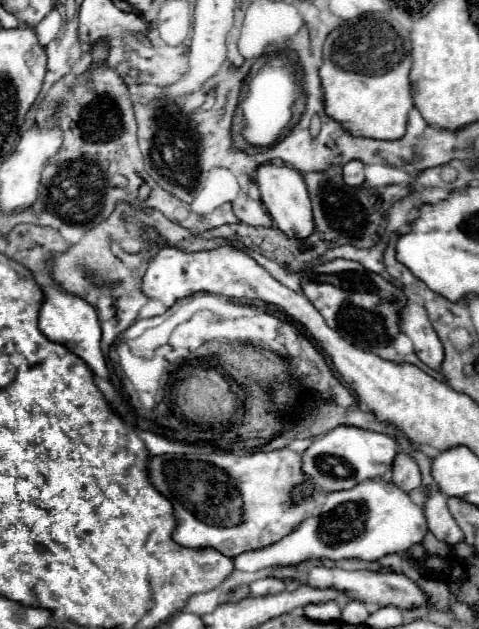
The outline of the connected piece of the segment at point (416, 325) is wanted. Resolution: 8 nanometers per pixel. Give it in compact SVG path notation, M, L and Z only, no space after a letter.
M408 299L406 307L400 311L400 329L402 333L406 333L414 347L416 347L416 355L432 369L440 369L442 359L444 359L444 349L442 343L436 335L436 331L432 329L426 309L418 303L414 303L412 299Z

